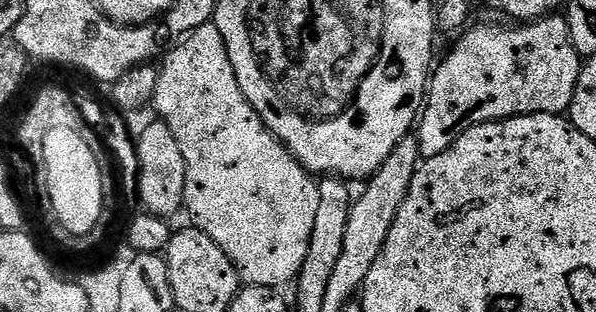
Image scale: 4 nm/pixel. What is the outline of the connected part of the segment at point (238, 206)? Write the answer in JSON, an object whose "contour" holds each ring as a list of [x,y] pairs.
{"contour":[[[214,22],[205,26],[197,26],[186,38],[167,50],[166,56],[162,57],[158,65],[157,86],[155,87],[155,99],[153,108],[159,111],[158,119],[173,130],[173,138],[177,138],[177,146],[181,146],[181,158],[185,158],[185,212],[191,215],[190,223],[199,228],[225,254],[234,262],[235,269],[239,271],[239,279],[244,285],[257,288],[282,289],[282,284],[290,285],[296,279],[305,262],[305,254],[309,254],[309,238],[313,238],[313,221],[317,215],[317,198],[319,197],[319,185],[316,177],[306,172],[301,165],[295,161],[294,156],[284,148],[276,136],[261,122],[257,110],[249,106],[245,94],[241,94],[241,86],[237,82],[237,74],[233,74],[233,66],[229,62],[229,50],[225,50],[225,38],[221,38],[221,30],[217,30]]]}

